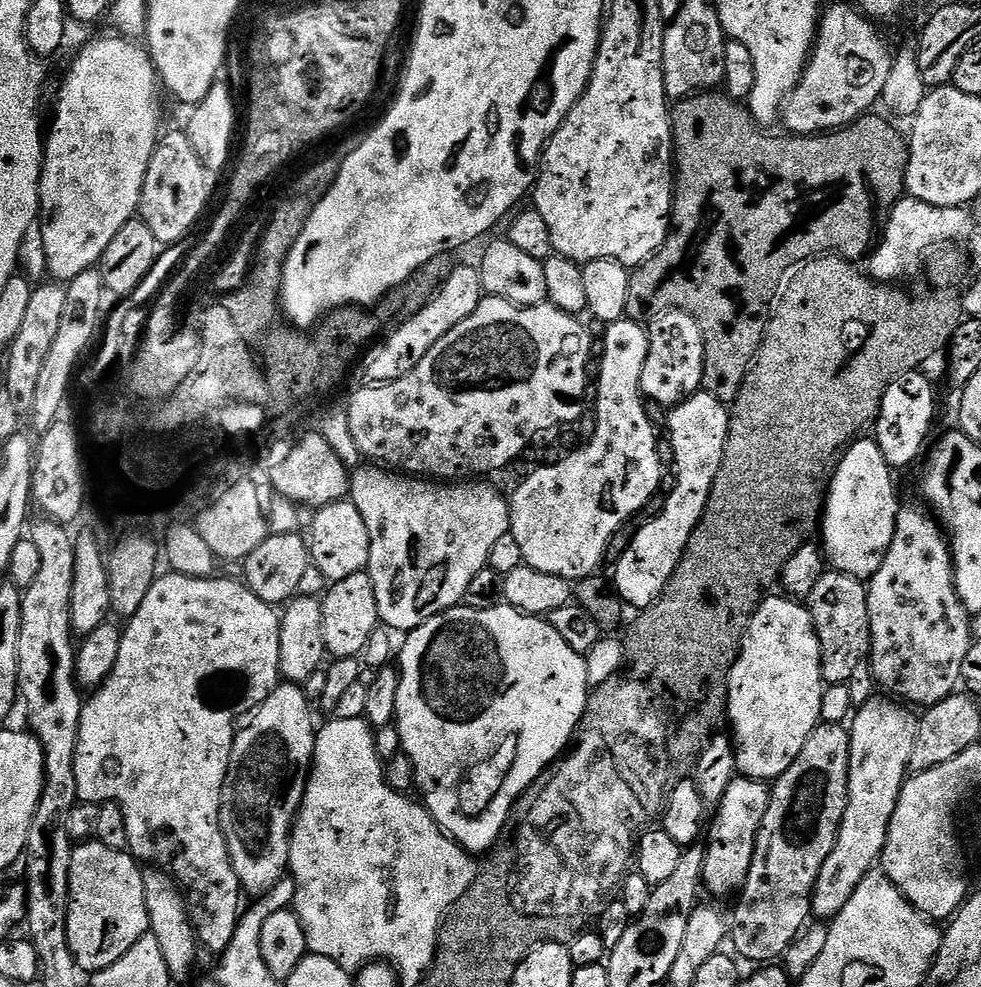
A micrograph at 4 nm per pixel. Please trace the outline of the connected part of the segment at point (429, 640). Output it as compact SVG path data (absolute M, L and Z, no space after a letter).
M497 602L490 608L466 608L448 606L437 616L429 615L403 637L404 645L399 645L400 668L396 682L396 714L394 727L400 736L400 752L412 763L415 787L420 788L419 799L434 822L445 834L455 840L469 854L487 853L496 844L500 831L508 823L517 800L532 787L532 783L569 747L574 733L580 726L580 719L588 705L590 685L586 678L585 657L570 650L566 642L543 616L531 616L514 610L509 604Z

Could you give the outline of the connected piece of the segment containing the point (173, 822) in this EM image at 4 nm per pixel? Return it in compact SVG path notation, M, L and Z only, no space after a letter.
M179 574L161 575L155 579L149 592L143 598L137 612L123 625L118 654L100 688L92 697L83 701L80 710L80 725L76 738L76 752L73 755L75 799L85 800L91 806L100 806L111 802L124 815L124 840L127 851L145 865L168 873L182 893L184 907L188 910L188 920L192 924L192 933L196 935L197 945L208 952L221 954L229 946L234 936L237 920L242 913L240 896L242 889L232 870L232 860L228 857L224 835L220 830L220 791L226 778L228 759L232 753L232 737L238 724L238 714L249 711L250 705L257 699L256 691L278 672L278 654L280 653L280 616L273 605L255 596L247 583L236 580L216 580L210 576L181 576Z

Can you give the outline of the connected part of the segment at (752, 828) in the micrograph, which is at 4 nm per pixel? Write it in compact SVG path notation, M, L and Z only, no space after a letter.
M734 778L730 786L726 786L726 792L714 808L716 817L713 818L712 829L708 832L708 848L703 849L702 884L707 891L709 888L716 896L728 896L732 891L735 893L743 889L744 880L750 870L756 835L771 797L769 785L763 780Z

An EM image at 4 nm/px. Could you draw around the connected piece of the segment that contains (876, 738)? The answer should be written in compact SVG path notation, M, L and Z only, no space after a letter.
M874 696L851 717L848 728L847 806L835 846L822 864L812 891L811 913L817 919L831 920L841 912L858 882L873 869L885 846L889 820L905 782L913 738L919 724L917 715L910 711L893 699Z

